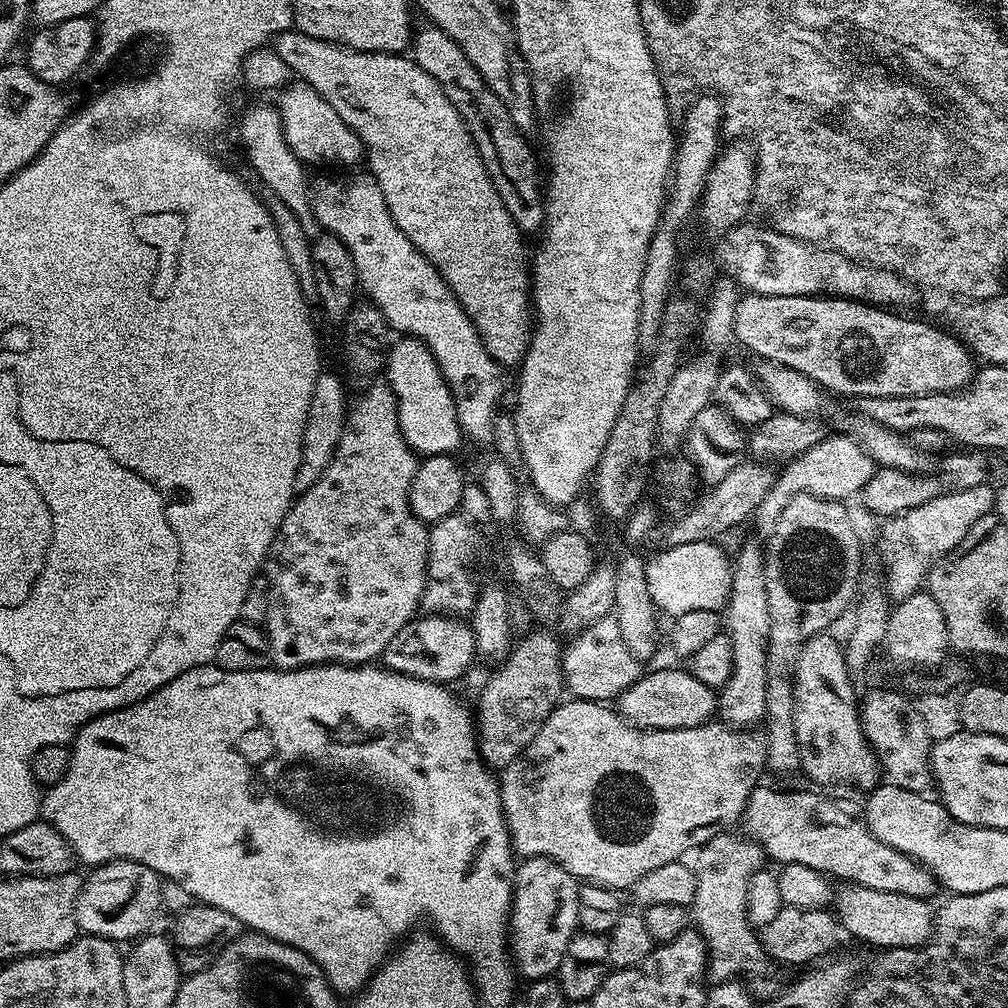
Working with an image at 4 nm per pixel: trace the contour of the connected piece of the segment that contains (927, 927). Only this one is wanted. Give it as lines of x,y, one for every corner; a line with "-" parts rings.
841,883
834,892
834,912
845,933
856,940
873,944
873,949
920,948
932,937
934,908
927,899
886,890
870,890
870,886

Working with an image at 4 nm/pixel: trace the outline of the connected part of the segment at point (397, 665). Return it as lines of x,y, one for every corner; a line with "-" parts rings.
424,614
419,618
413,618
406,626
402,626
402,630
398,630
398,634
394,634
394,638
390,638
390,646
386,646
382,664
391,672
401,672
419,680
433,680
435,684
447,685
452,682
448,680
458,679
471,666
472,659
477,659
477,656
476,635
472,632
471,623
450,616

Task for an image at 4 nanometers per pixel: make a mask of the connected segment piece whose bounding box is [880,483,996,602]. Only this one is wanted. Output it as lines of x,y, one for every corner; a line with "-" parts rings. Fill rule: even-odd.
986,483
970,490
948,492
930,502
922,502
922,506
914,506
898,516
885,519
884,529
880,532
884,552
888,555
888,573
884,576
883,591
896,602
921,591
925,587
932,565
940,557
947,556
952,549
957,548
966,533
989,515
995,506
996,488
991,483

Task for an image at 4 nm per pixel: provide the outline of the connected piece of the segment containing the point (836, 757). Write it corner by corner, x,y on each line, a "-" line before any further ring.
821,634
810,638
810,642
806,642
806,646
802,646
802,654
798,654
798,666
794,674
794,734
798,738
798,750
800,751
800,768
810,779
813,785
824,786
820,784
853,784
856,788
864,788
863,790
871,790
876,787
881,779
882,773
879,763
876,759
876,753
872,751
871,745
868,744
867,737
864,736
864,730
860,725
860,710
858,707
858,692
852,689
852,680
850,670
844,661
844,649
841,641
836,641
832,634

